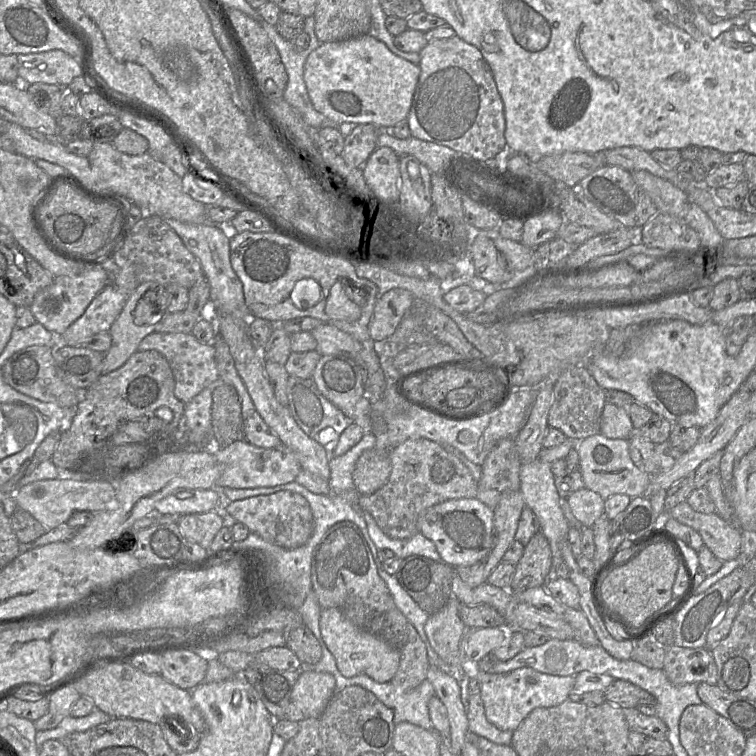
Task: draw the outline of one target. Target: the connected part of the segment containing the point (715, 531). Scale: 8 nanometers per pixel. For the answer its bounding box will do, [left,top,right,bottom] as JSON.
[667,501,742,562]

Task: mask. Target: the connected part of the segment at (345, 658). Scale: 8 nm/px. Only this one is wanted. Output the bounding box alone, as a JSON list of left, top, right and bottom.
[319,609,400,683]

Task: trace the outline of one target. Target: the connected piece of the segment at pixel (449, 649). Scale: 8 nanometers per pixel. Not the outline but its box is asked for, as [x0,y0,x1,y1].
[425,593,464,686]

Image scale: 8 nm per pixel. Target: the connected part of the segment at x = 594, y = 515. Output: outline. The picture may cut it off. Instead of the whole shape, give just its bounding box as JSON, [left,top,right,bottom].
[567,488,605,527]

